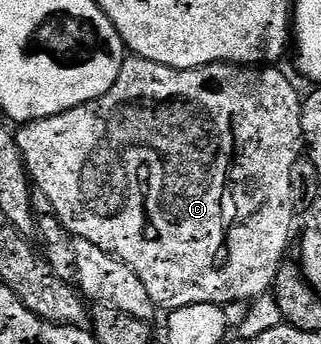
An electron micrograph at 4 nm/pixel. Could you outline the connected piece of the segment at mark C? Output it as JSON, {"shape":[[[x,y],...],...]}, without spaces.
{"shape":[[[126,57],[125,63],[121,65],[121,71],[115,80],[115,84],[102,98],[96,98],[94,102],[88,102],[87,104],[79,104],[79,108],[71,108],[67,112],[59,112],[59,116],[26,122],[16,131],[17,143],[21,149],[22,156],[25,158],[25,169],[29,172],[32,185],[36,189],[41,190],[43,196],[47,196],[47,200],[51,200],[53,213],[56,214],[57,219],[63,224],[63,228],[67,228],[69,235],[73,238],[87,240],[91,244],[95,244],[95,248],[103,248],[103,252],[107,252],[119,259],[123,264],[127,264],[135,272],[135,276],[139,276],[139,280],[143,280],[147,293],[151,295],[154,307],[161,309],[162,306],[162,311],[165,312],[187,308],[187,304],[215,304],[216,306],[224,307],[231,302],[249,302],[261,295],[268,295],[272,291],[273,281],[279,272],[279,268],[286,261],[285,253],[289,250],[289,237],[293,234],[295,207],[293,205],[293,197],[291,196],[291,168],[295,168],[295,160],[303,157],[303,147],[305,145],[303,116],[301,115],[302,91],[297,91],[293,87],[292,80],[283,71],[277,69],[281,68],[234,66],[227,62],[216,62],[214,66],[200,66],[194,70],[176,70],[167,64],[155,64],[146,58]]]}

